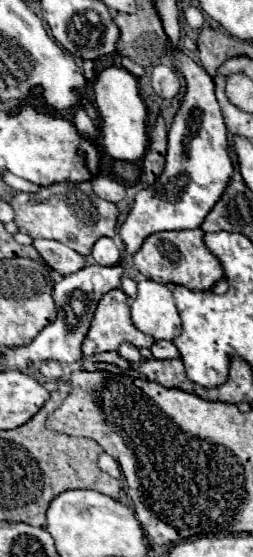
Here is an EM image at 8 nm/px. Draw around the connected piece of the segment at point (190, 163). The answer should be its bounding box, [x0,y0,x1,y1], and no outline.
[120,46,234,254]

